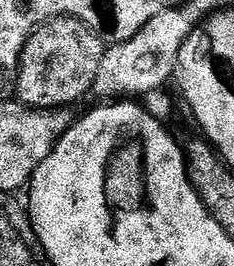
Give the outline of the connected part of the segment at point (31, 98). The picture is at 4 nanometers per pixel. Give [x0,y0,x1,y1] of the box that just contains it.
[16,19,107,109]

